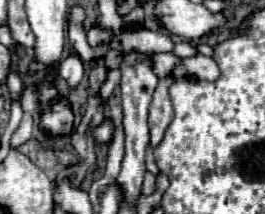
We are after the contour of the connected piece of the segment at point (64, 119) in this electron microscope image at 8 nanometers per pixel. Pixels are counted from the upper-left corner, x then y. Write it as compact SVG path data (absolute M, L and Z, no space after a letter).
M58 100L56 104L44 108L42 112L42 128L48 134L72 134L74 130L74 114L66 100Z

